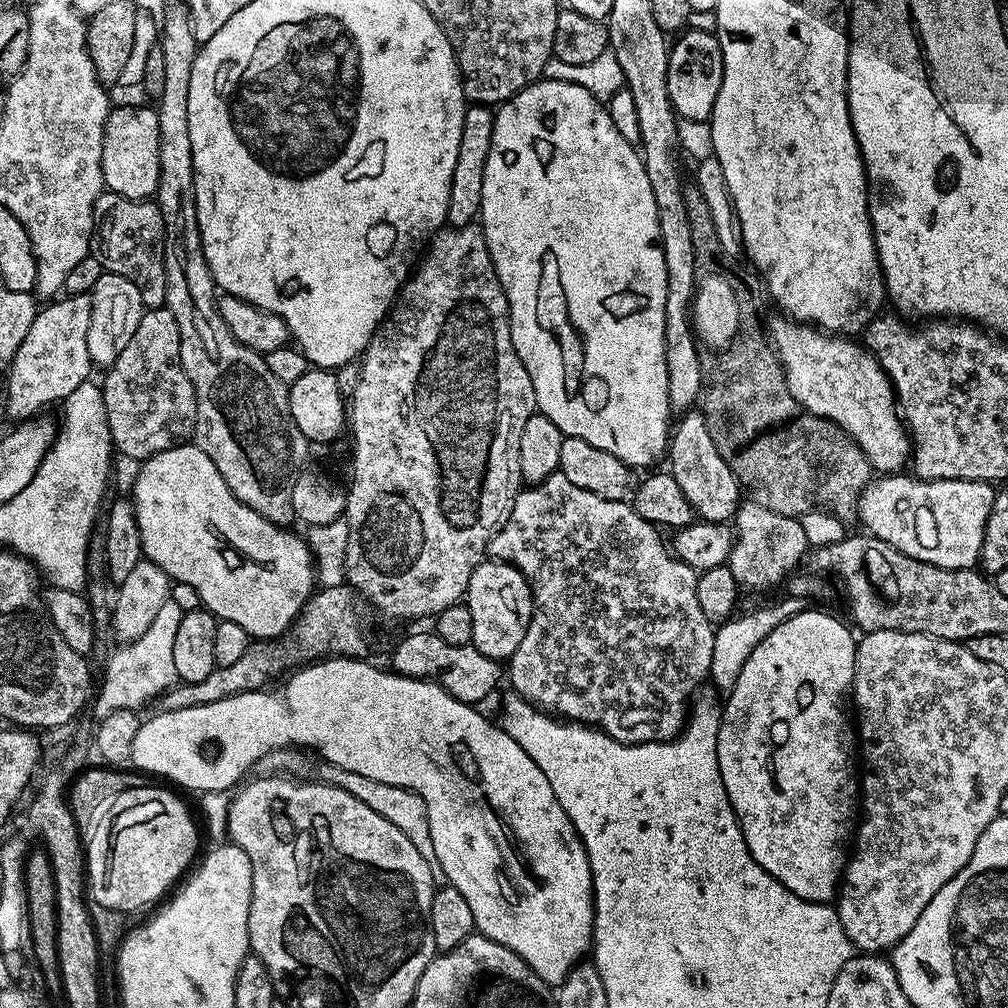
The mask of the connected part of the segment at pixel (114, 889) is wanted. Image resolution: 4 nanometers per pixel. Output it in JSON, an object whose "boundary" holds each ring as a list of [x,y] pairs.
{"boundary":[[[155,786],[126,790],[118,802],[107,805],[105,812],[108,813],[97,822],[92,837],[86,840],[86,888],[91,895],[92,892],[96,895],[95,903],[99,907],[109,908],[114,914],[136,912],[154,903],[176,879],[179,881],[189,871],[188,863],[197,859],[196,824],[187,806],[172,792]]]}

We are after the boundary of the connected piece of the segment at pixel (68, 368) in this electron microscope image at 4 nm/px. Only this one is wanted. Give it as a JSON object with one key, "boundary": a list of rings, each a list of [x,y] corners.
{"boundary":[[[65,295],[45,304],[48,305],[37,311],[22,346],[18,346],[14,358],[7,365],[8,397],[4,400],[4,408],[12,422],[31,420],[43,413],[40,412],[43,408],[59,405],[94,372],[90,346],[86,344],[86,334],[90,334],[91,295]]]}

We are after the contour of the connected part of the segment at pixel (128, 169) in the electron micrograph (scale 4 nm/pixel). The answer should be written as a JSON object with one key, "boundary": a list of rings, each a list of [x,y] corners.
{"boundary":[[[124,104],[121,108],[113,107],[104,124],[104,138],[102,140],[102,178],[105,189],[114,194],[122,194],[122,198],[147,200],[155,197],[159,174],[158,114],[155,107],[139,108],[136,104]]]}

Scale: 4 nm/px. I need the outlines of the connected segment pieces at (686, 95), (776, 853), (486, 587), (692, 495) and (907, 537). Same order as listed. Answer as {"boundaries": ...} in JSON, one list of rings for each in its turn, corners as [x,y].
{"boundaries":[[[[688,30],[679,37],[677,44],[671,45],[668,54],[668,93],[672,109],[680,120],[708,120],[714,110],[714,98],[718,98],[718,92],[722,86],[722,74],[724,73],[724,59],[720,49],[719,39],[708,32],[692,32]]],[[[805,610],[797,616],[782,622],[773,633],[750,654],[746,664],[738,675],[737,684],[727,694],[720,713],[720,729],[718,730],[718,770],[722,774],[722,786],[726,786],[726,794],[730,798],[730,806],[740,823],[742,834],[746,838],[746,846],[762,866],[782,886],[786,886],[803,900],[828,902],[837,895],[840,881],[849,855],[850,841],[854,836],[854,825],[858,820],[858,801],[862,796],[862,780],[858,775],[858,736],[854,731],[854,720],[850,715],[849,693],[852,690],[852,679],[856,673],[857,637],[852,637],[853,629],[827,616],[824,612]]],[[[485,558],[480,561],[474,574],[470,574],[466,603],[470,618],[474,618],[472,647],[482,654],[504,662],[518,650],[522,638],[532,621],[532,589],[527,578],[512,564],[502,560]]],[[[698,408],[689,409],[679,420],[670,436],[668,458],[672,462],[668,470],[700,520],[727,523],[735,517],[742,499],[739,480],[718,454],[703,412]]],[[[881,475],[860,491],[854,509],[864,523],[863,531],[927,564],[950,570],[975,569],[997,489],[982,480],[922,480],[904,475]]]]}

